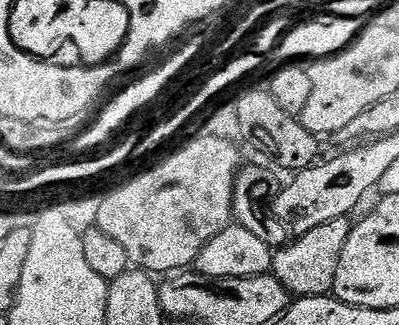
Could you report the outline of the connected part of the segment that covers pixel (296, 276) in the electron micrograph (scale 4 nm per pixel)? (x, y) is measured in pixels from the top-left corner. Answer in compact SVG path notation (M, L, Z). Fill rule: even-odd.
M348 217L332 220L297 236L275 252L272 271L287 287L289 294L296 297L318 297L327 296L331 292L341 261L341 253L346 239L352 234L353 224L353 220Z

